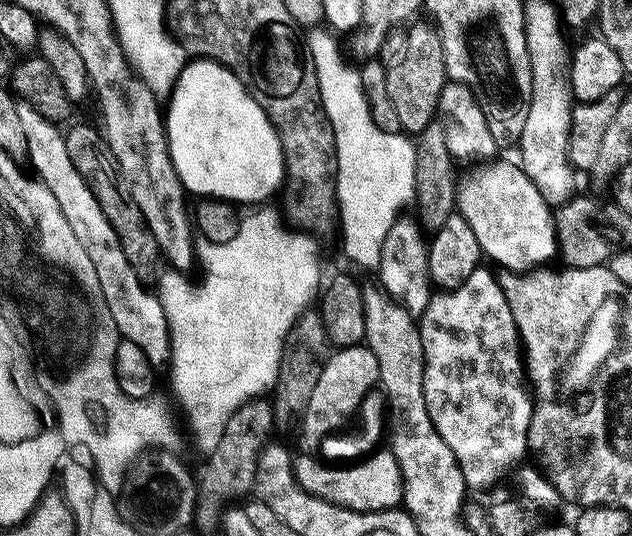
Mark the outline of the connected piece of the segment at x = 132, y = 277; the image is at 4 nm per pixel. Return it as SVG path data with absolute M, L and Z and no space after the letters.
M17 102L16 112L24 134L24 150L26 159L32 162L35 174L46 189L54 195L62 215L70 223L75 237L82 249L86 251L94 270L98 275L102 297L113 315L114 325L119 334L138 345L144 351L149 364L156 365L169 358L170 336L168 333L168 313L165 304L156 295L151 295L144 288L141 276L126 261L126 253L118 245L118 237L114 229L110 229L110 221L102 213L94 193L86 185L86 181L74 169L74 161L70 161L70 153L66 153L66 145L61 128L42 117L29 103Z

